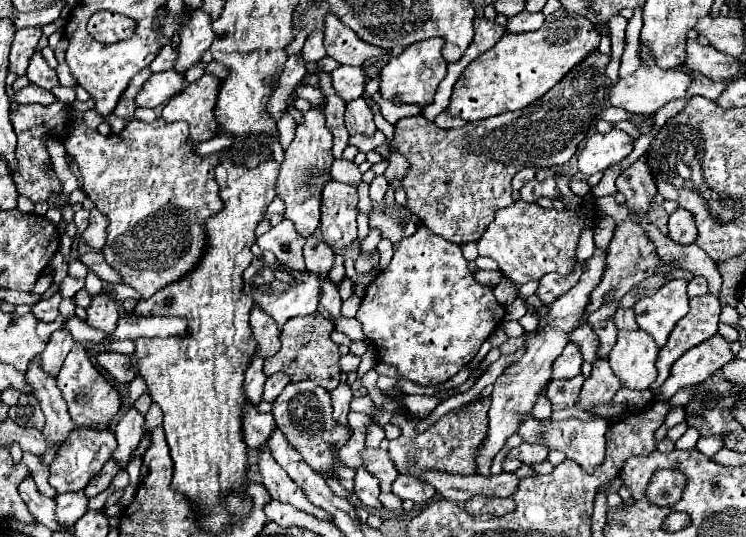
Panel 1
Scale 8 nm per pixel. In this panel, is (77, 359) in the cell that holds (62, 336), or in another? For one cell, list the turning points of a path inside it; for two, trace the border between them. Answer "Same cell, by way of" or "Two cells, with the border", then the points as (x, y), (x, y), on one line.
Two cells, with the border (56, 379), (57, 375), (60, 373), (61, 367), (63, 366), (66, 356), (70, 353), (70, 350), (74, 347), (75, 343)

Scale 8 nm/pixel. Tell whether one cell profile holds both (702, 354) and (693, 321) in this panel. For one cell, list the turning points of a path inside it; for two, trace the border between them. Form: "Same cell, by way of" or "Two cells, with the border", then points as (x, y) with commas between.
Two cells, with the border (669, 376), (674, 362), (677, 362), (678, 358), (682, 357), (682, 354), (688, 352), (690, 348), (695, 348), (698, 344), (713, 338), (718, 333)

